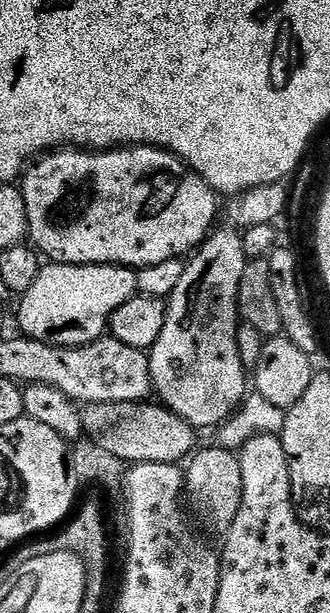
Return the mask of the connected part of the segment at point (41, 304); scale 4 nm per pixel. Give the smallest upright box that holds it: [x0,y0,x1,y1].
[20,264,137,349]

